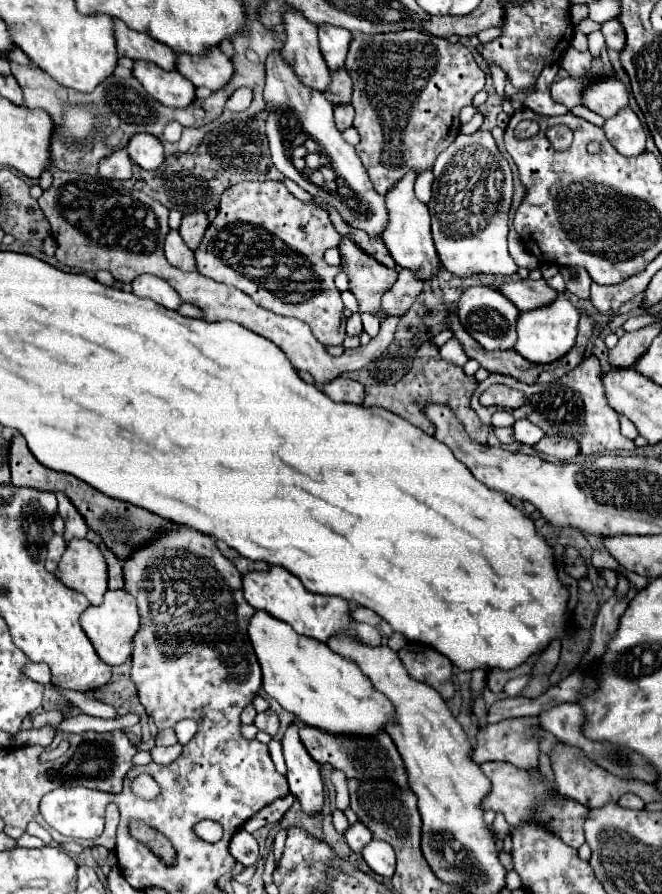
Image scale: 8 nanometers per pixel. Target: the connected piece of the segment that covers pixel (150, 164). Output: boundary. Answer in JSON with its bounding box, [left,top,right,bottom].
[126,134,164,170]

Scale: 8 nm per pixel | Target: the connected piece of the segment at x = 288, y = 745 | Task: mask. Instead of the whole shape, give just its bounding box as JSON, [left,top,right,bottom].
[282,722,324,814]

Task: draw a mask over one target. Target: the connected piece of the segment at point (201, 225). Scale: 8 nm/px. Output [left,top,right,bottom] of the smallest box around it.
[178,210,208,250]

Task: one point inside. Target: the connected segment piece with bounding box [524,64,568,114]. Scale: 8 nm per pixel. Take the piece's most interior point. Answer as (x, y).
(539, 101)

